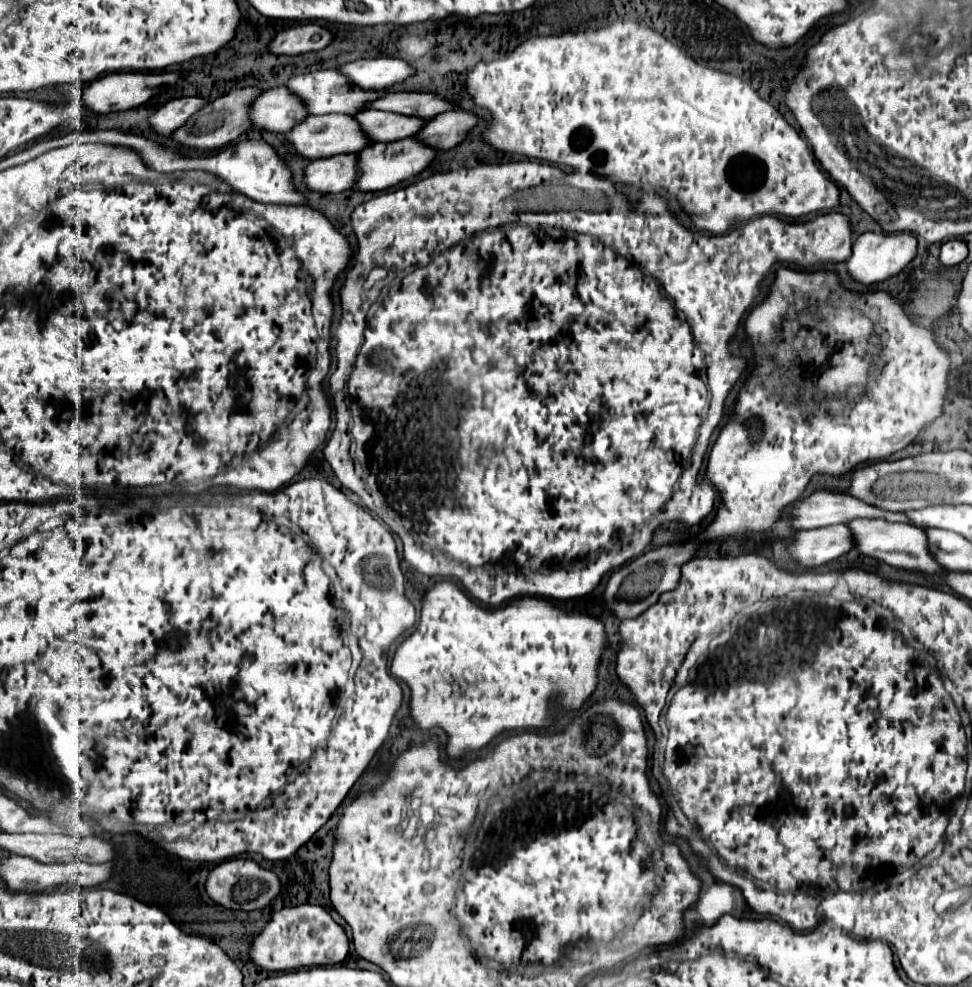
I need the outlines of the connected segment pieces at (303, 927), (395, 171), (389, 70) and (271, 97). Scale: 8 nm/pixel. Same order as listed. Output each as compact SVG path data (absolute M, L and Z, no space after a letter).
M297 905L285 907L273 915L265 929L255 937L249 957L263 969L283 971L313 965L337 965L343 963L349 953L349 937L345 929L333 921L333 917L321 905Z
M401 139L393 143L373 143L367 149L359 153L359 167L361 167L361 179L355 189L359 191L383 191L389 187L395 187L415 175L419 175L423 169L431 165L431 161L437 157L437 149L433 149L427 143L417 143L417 139Z
M359 59L339 67L339 71L351 79L351 83L363 89L385 91L395 83L403 83L405 79L415 75L415 69L403 59Z
M287 87L261 93L251 105L251 121L255 129L285 133L309 117L305 103Z

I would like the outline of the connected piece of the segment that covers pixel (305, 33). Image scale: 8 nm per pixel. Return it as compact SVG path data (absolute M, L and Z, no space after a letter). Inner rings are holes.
M317 23L297 25L281 31L269 45L271 53L277 55L299 55L307 51L325 49L333 41L333 33Z

